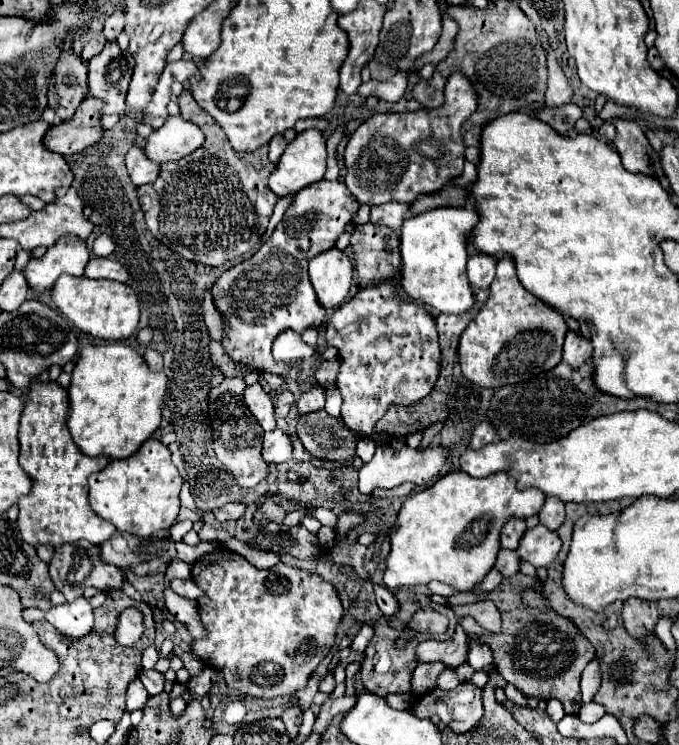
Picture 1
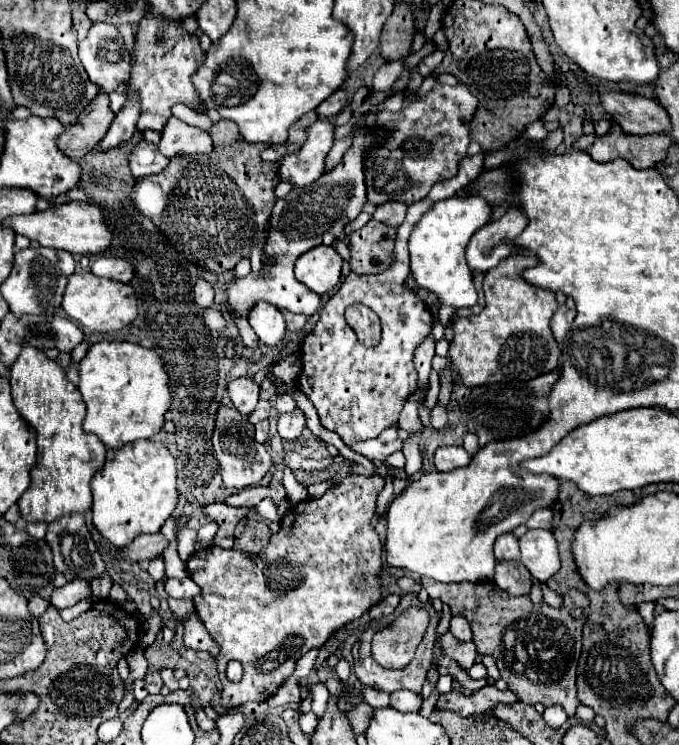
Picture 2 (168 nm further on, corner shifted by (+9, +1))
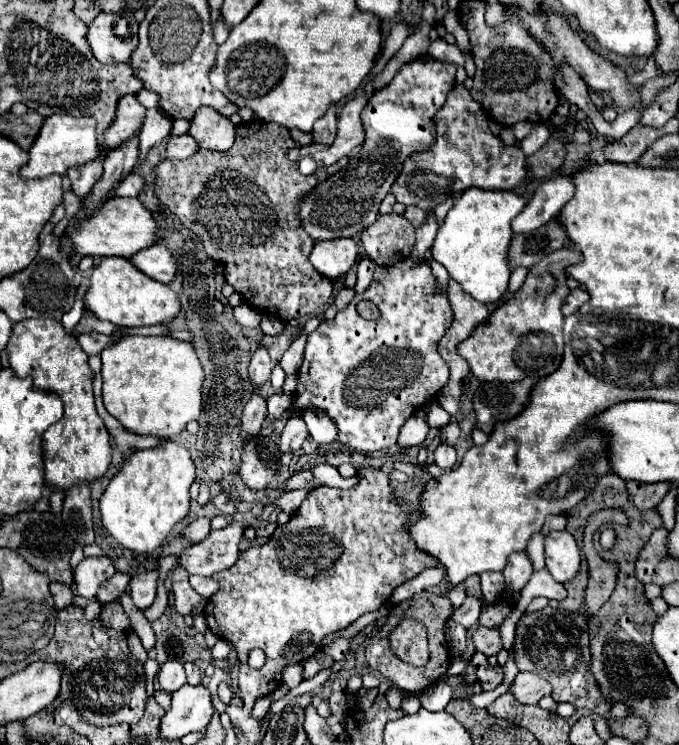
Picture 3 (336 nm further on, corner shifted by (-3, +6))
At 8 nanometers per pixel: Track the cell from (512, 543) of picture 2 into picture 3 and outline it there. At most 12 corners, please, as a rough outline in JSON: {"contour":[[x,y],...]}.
{"contour":[[514,552],[502,572],[518,592],[530,580],[528,552]]}

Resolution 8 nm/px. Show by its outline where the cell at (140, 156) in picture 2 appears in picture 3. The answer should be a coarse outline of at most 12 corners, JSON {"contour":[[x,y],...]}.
{"contour":[[172,136],[166,158],[186,160],[198,152],[190,136]]}

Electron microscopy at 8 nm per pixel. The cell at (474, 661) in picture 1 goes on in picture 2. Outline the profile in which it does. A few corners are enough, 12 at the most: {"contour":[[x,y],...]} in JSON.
{"contour":[[458,615],[450,619],[450,633],[472,641],[470,623]]}

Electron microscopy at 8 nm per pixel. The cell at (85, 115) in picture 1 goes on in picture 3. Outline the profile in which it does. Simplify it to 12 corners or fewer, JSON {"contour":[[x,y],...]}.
{"contour":[[122,96],[104,132],[104,150],[138,132],[146,108]]}

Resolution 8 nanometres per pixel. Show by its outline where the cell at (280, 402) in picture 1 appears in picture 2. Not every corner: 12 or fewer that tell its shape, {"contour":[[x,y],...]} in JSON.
{"contour":[[260,399],[256,409],[248,415],[250,423],[268,419],[272,405]]}

